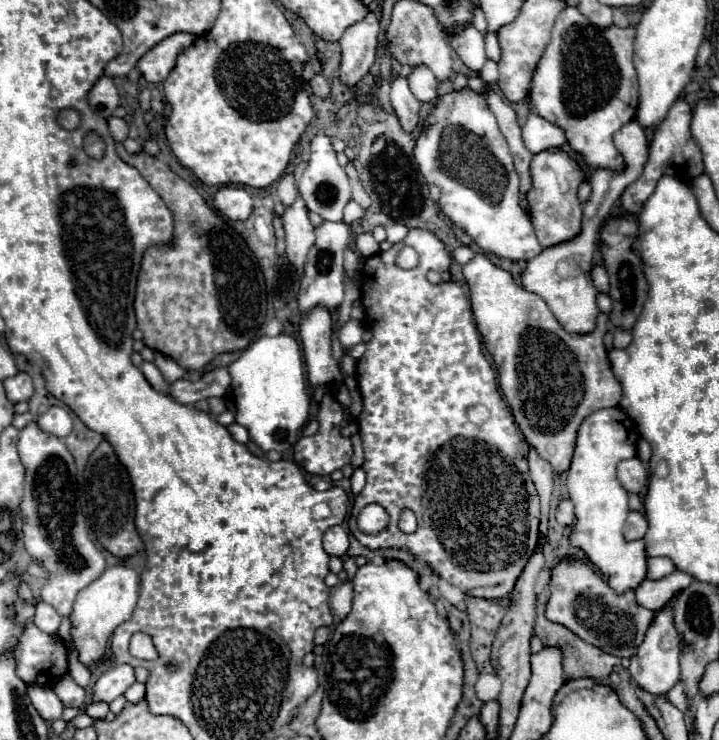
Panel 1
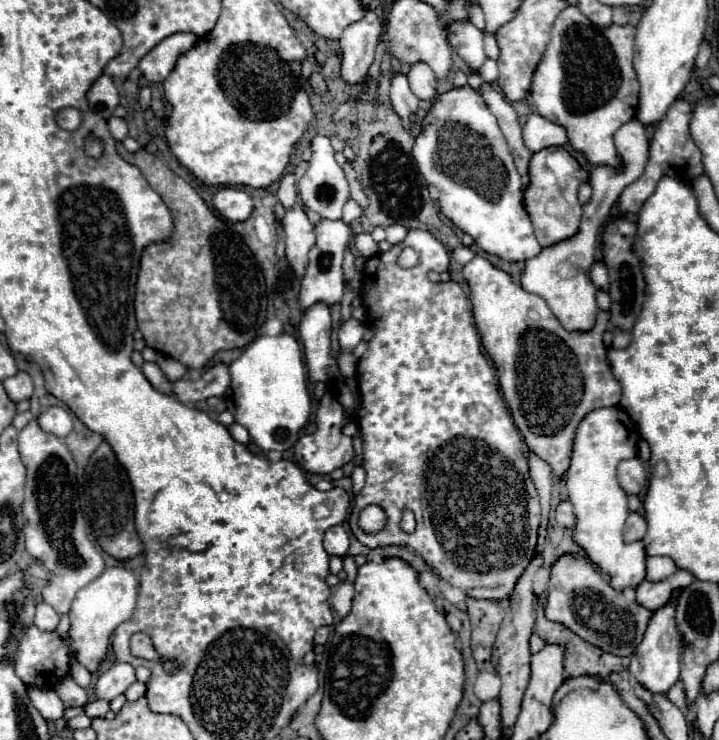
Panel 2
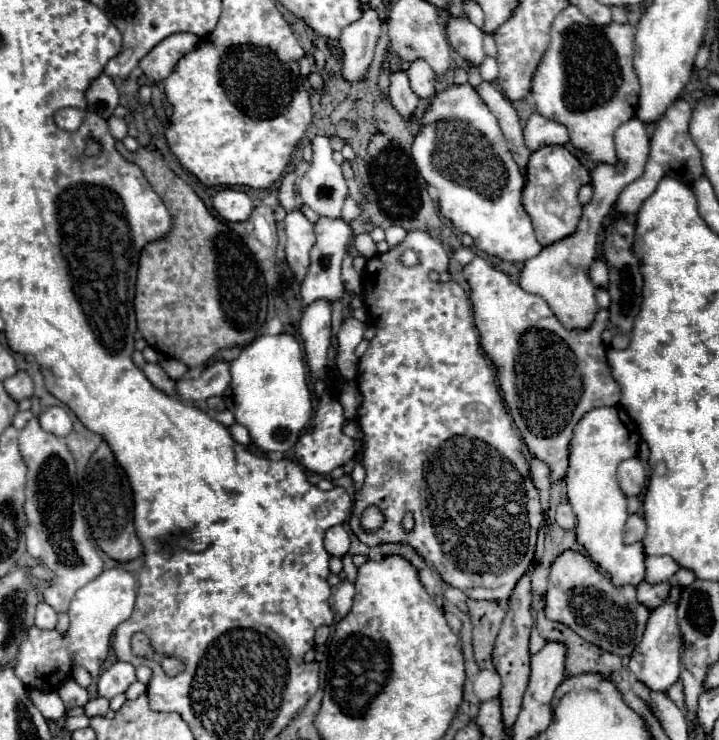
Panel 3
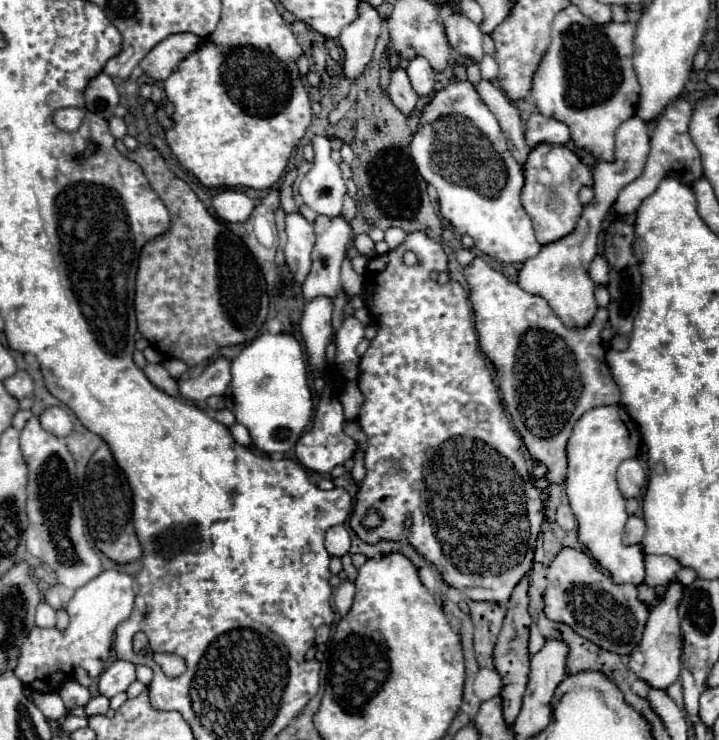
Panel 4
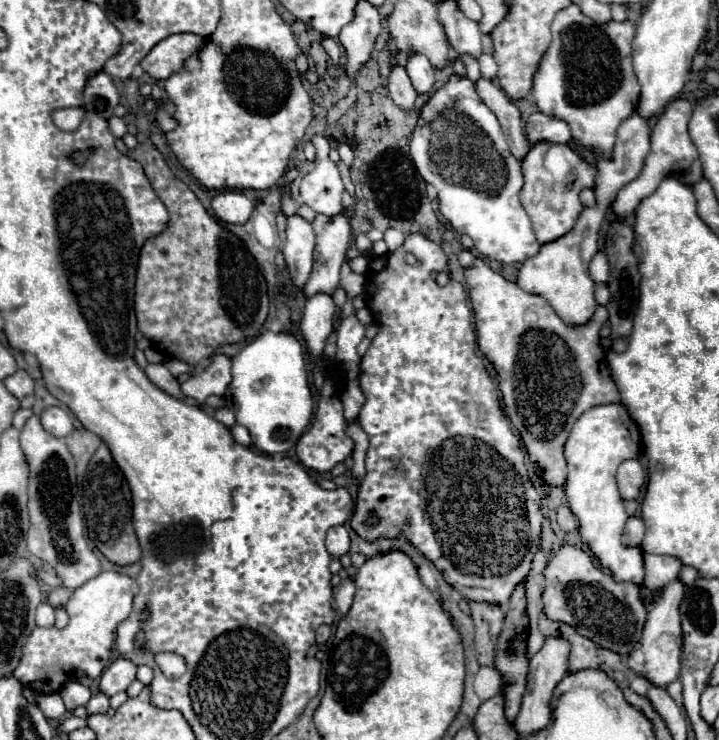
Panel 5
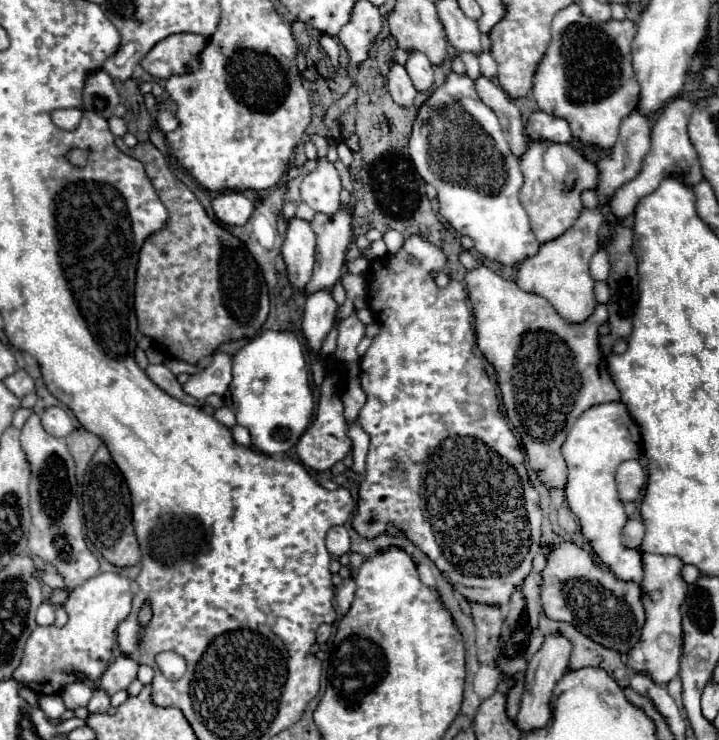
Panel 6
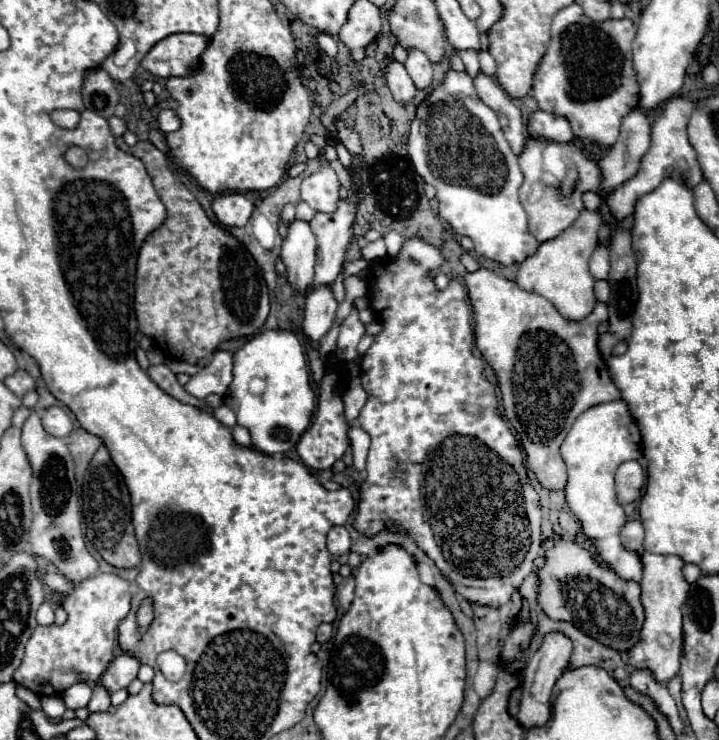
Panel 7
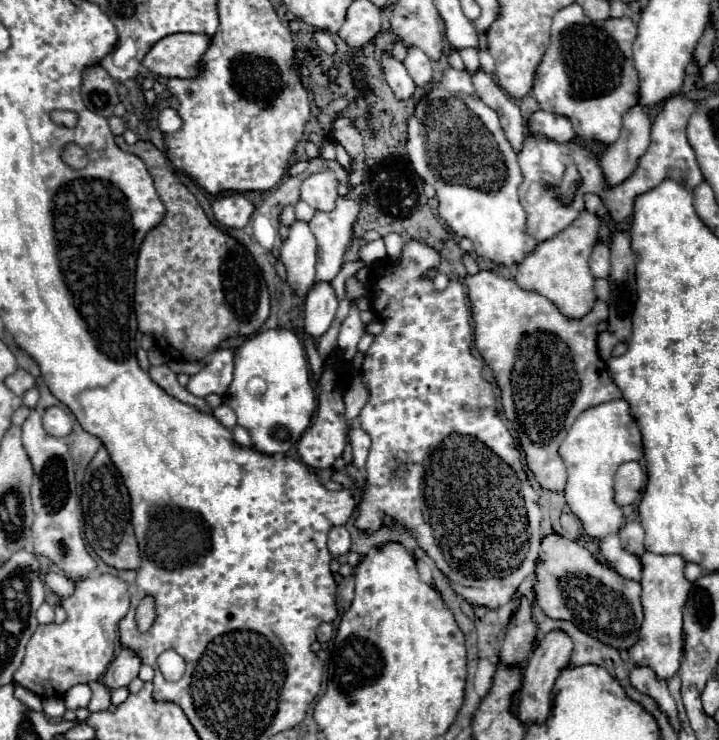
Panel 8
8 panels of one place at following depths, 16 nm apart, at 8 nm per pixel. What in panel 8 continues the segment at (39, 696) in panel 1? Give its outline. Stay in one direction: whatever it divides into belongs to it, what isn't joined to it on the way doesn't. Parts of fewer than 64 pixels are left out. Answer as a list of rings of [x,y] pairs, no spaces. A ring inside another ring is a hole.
[[[42,698],[42,704],[44,704],[44,714],[50,718],[62,716],[66,712],[66,706],[60,698]]]

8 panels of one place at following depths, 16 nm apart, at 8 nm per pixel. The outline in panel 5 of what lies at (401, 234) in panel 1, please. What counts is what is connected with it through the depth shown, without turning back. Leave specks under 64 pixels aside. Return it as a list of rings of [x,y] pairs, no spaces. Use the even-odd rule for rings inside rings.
[[[390,228],[390,230],[384,232],[384,242],[388,244],[388,250],[390,250],[390,252],[396,252],[396,250],[404,244],[404,238],[406,238],[406,236],[404,236],[400,230],[392,230],[392,228]]]

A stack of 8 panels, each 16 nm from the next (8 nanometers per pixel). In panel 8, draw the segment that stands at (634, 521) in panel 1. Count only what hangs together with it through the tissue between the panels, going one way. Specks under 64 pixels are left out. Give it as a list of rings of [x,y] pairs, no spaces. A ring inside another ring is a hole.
[[[628,522],[622,532],[620,532],[622,544],[626,552],[632,552],[634,556],[642,556],[644,554],[644,530],[638,522]]]

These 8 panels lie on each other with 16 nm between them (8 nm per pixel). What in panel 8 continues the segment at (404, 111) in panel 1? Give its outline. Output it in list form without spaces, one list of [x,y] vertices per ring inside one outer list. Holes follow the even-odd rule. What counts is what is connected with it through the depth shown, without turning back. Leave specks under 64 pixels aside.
[[[382,52],[380,66],[384,70],[384,76],[386,76],[390,88],[394,90],[394,94],[398,98],[410,98],[414,94],[414,88],[416,88],[414,80],[408,76],[404,64],[392,52]]]

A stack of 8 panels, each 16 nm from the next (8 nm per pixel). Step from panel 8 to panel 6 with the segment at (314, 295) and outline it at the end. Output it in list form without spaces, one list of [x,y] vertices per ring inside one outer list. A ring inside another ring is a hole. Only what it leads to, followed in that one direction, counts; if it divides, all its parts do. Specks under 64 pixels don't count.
[[[314,292],[306,298],[304,308],[304,320],[302,320],[302,332],[308,340],[308,346],[316,352],[320,352],[324,336],[330,332],[336,316],[336,300],[332,292]]]

